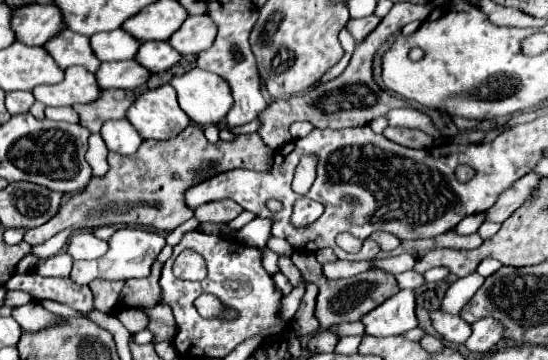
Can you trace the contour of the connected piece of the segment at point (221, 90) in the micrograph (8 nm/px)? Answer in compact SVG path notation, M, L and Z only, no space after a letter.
M191 69L181 77L173 77L171 85L179 95L181 109L193 123L203 127L221 121L233 105L229 83L203 69Z

